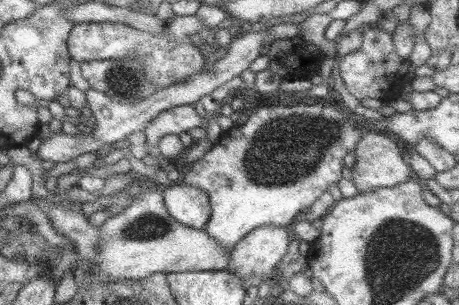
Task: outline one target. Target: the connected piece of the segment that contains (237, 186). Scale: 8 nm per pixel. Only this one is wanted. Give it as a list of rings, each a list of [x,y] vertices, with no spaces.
[[[296,104],[294,107],[258,107],[255,111],[250,113],[247,116],[246,121],[238,122],[234,124],[228,130],[225,130],[220,133],[218,137],[218,142],[209,150],[206,150],[206,153],[202,154],[202,157],[199,157],[193,165],[189,166],[189,169],[186,170],[182,181],[186,185],[194,186],[204,192],[204,195],[208,196],[208,203],[210,206],[210,217],[204,225],[204,232],[212,239],[216,240],[222,248],[226,250],[231,250],[234,245],[238,243],[252,229],[262,227],[266,224],[271,226],[282,227],[290,223],[290,220],[300,213],[302,209],[306,209],[310,204],[326,189],[330,183],[336,183],[339,179],[342,178],[340,169],[343,166],[342,157],[350,151],[354,151],[358,139],[360,139],[361,134],[364,132],[364,128],[357,125],[352,119],[349,118],[347,112],[340,113],[336,108],[330,106],[320,106],[320,105],[307,105],[307,104]]]

